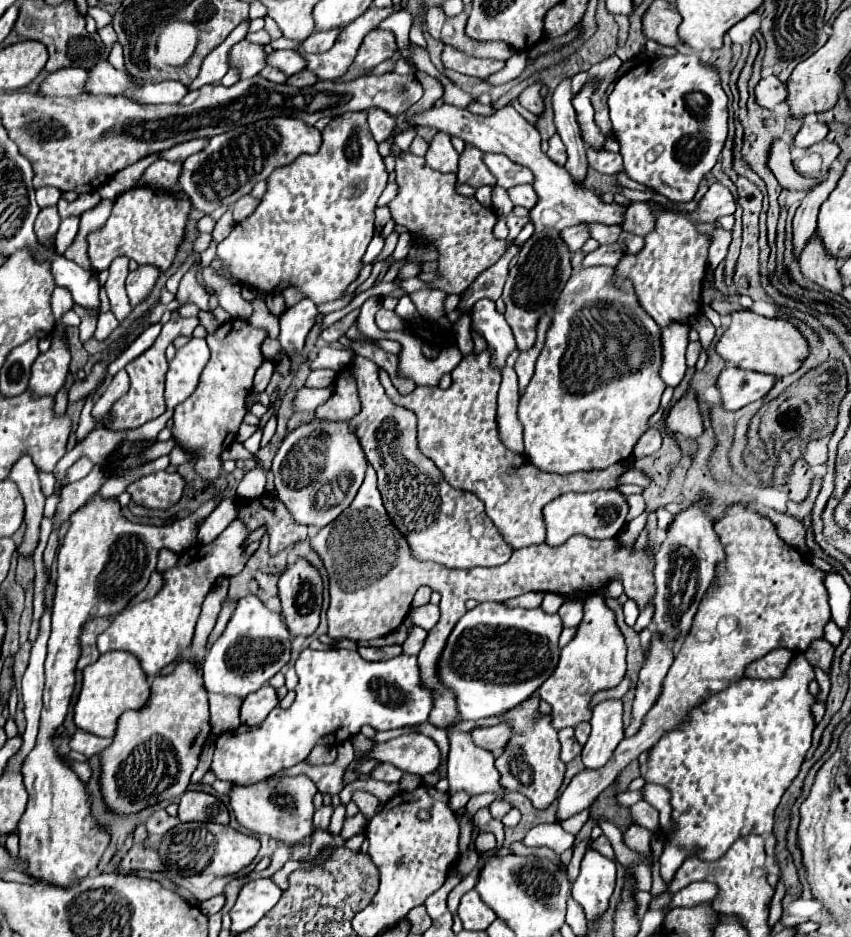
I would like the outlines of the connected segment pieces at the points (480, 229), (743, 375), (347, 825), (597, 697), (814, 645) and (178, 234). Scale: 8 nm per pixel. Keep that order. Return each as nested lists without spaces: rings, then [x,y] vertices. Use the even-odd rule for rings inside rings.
[[[404,151],[396,157],[396,183],[400,187],[398,197],[388,203],[394,221],[408,231],[420,229],[420,243],[434,243],[440,253],[438,271],[442,277],[432,281],[432,287],[446,293],[462,293],[506,251],[506,241],[496,239],[492,233],[496,223],[494,211],[482,207],[474,197],[458,195],[454,189],[454,173],[438,173],[424,165],[424,157]]]
[[[738,367],[722,369],[718,377],[718,391],[722,397],[722,407],[726,411],[738,411],[744,405],[762,399],[774,385],[774,375],[744,371]]]
[[[358,813],[356,817],[348,817],[346,821],[344,821],[344,829],[342,829],[340,836],[344,841],[346,839],[350,839],[352,835],[356,835],[358,831],[362,831],[364,827],[366,827],[366,819],[364,819],[364,815],[362,813]]]
[[[625,676],[623,680],[615,688],[602,690],[594,694],[590,701],[590,708],[593,708],[595,705],[600,703],[600,701],[604,701],[604,699],[622,699],[624,695],[627,693],[629,687],[630,678]]]
[[[820,637],[820,639],[814,639],[810,643],[804,657],[810,661],[810,665],[816,665],[816,667],[820,667],[820,669],[824,669],[828,673],[830,663],[832,663],[832,653],[834,653],[834,647],[826,639]]]
[[[140,187],[118,195],[106,225],[88,235],[88,255],[92,269],[108,269],[114,257],[126,255],[128,259],[136,259],[140,265],[152,263],[164,271],[172,263],[176,247],[182,241],[188,211],[190,201],[176,201],[168,191],[150,191]]]

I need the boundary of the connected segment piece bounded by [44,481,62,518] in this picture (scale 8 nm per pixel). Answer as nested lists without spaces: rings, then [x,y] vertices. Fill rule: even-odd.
[[[56,481],[56,491],[53,495],[46,498],[45,506],[44,506],[44,515],[48,518],[52,518],[56,511],[56,506],[59,503],[59,498],[61,494],[62,487]]]

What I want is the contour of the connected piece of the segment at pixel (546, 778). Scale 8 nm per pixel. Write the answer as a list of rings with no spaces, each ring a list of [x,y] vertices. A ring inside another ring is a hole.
[[[534,693],[524,703],[502,715],[502,719],[512,729],[512,737],[506,743],[502,755],[496,759],[496,767],[502,775],[504,787],[524,793],[536,809],[546,809],[556,799],[566,767],[560,761],[560,741],[558,741],[558,731],[552,725],[552,717],[540,713],[538,705],[540,705],[540,695]]]

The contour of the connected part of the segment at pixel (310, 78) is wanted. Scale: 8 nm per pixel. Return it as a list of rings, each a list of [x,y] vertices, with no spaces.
[[[302,71],[302,73],[296,73],[292,77],[288,77],[288,85],[294,85],[294,87],[310,87],[318,81],[318,77],[312,73],[312,71]]]

